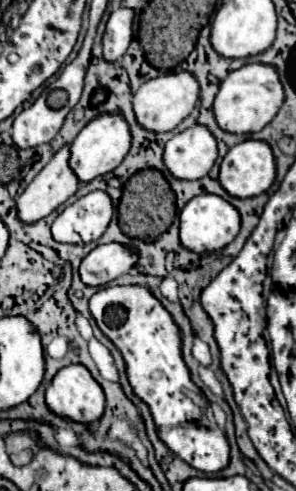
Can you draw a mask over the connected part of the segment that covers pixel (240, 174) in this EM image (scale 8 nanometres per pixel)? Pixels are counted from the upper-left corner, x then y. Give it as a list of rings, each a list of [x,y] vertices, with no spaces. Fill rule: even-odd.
[[[246,139],[246,141],[234,145],[226,153],[226,157],[220,165],[220,183],[234,197],[242,197],[242,199],[256,197],[256,195],[268,191],[272,187],[274,179],[276,179],[276,159],[274,159],[274,153],[266,141]]]

